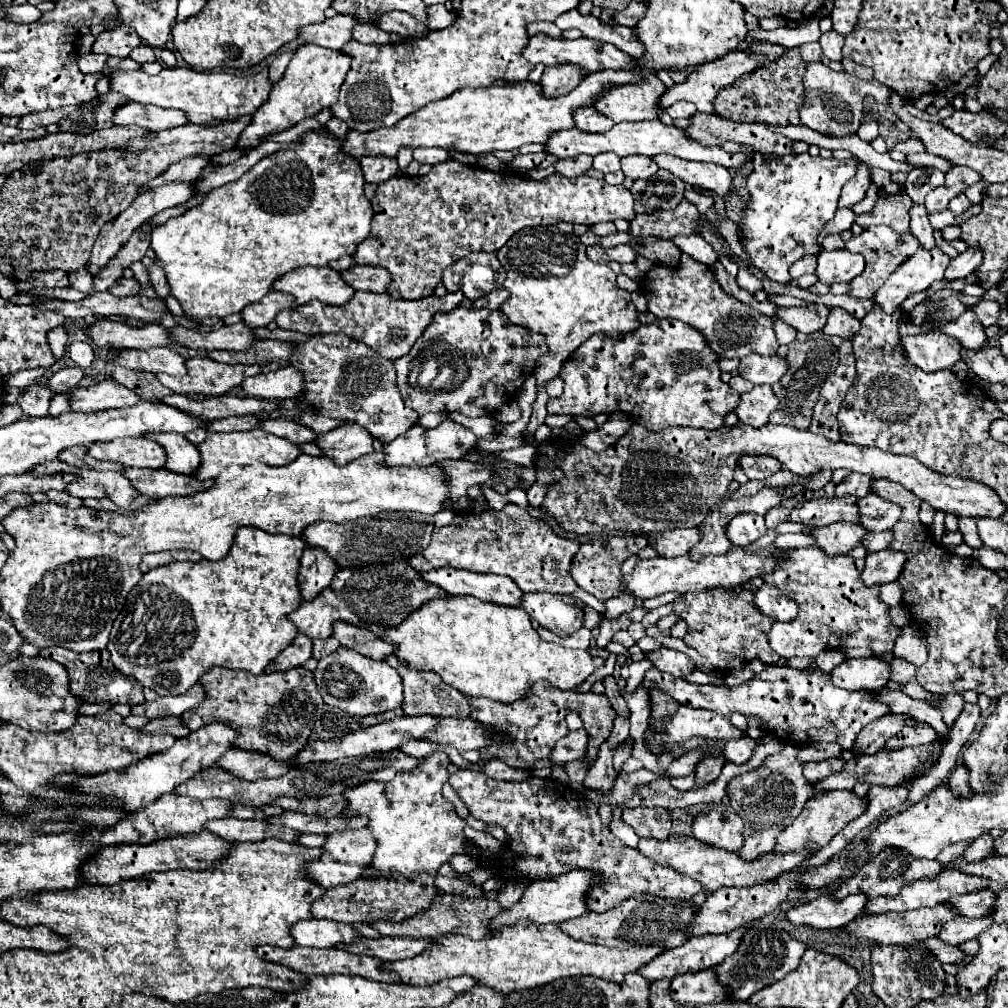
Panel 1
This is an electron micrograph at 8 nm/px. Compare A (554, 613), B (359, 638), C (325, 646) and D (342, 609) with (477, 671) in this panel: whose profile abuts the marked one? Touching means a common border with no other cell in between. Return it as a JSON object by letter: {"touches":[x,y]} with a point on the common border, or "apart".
{"A":{"touches":[526,612]},"B":{"touches":[392,643]},"C":"apart","D":{"touches":[413,612]}}

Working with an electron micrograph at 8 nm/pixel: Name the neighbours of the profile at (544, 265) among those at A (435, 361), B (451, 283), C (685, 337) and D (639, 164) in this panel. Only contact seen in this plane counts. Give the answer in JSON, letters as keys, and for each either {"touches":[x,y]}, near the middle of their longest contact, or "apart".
{"A":{"touches":[530,331]},"B":{"touches":[502,267]},"C":{"touches":[593,335]},"D":"apart"}

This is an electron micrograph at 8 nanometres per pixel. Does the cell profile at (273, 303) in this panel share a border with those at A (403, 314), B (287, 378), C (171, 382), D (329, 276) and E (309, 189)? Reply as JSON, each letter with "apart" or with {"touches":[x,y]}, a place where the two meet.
{"A":{"touches":[282,310]},"B":"apart","C":"apart","D":{"touches":[289,294]},"E":{"touches":[257,301]}}

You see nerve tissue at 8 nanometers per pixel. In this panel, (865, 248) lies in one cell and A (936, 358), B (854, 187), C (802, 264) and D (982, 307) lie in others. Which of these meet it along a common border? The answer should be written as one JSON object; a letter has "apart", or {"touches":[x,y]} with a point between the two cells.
{"A":"apart","B":"apart","C":"apart","D":"apart"}

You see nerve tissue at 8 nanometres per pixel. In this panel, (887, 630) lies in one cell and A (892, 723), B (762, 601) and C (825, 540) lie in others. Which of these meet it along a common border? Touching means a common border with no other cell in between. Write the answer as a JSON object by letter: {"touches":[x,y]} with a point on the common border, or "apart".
{"A":"apart","B":{"touches":[787,596]},"C":{"touches":[827,553]}}

